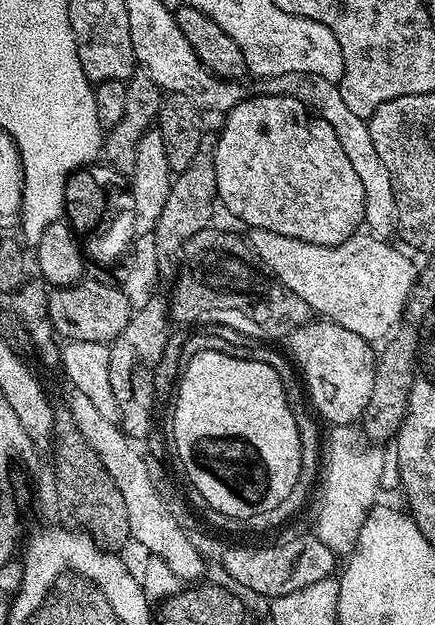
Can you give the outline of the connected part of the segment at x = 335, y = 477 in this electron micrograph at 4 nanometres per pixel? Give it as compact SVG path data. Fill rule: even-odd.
M354 424L337 425L331 432L331 454L326 454L325 467L327 463L327 474L321 477L321 487L323 483L323 498L319 501L319 514L315 517L314 532L337 555L349 555L355 549L357 535L361 535L361 527L369 515L369 511L380 500L379 484L383 481L383 453L378 444L372 443L367 438L367 434L362 428Z

